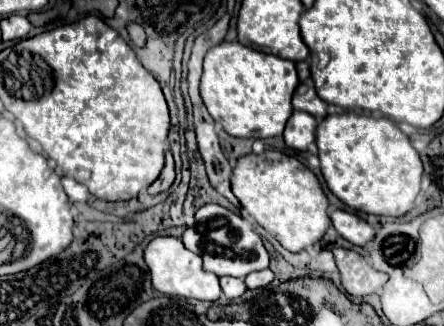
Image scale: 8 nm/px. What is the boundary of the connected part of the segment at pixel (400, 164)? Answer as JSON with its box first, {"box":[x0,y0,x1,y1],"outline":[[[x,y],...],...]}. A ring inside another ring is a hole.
{"box":[317,111,423,217],"outline":[[[353,111],[341,115],[329,115],[317,127],[317,147],[327,187],[335,197],[339,197],[351,209],[385,217],[403,217],[413,209],[421,189],[423,163],[419,159],[419,153],[413,149],[409,137],[391,119],[357,115]]]}

